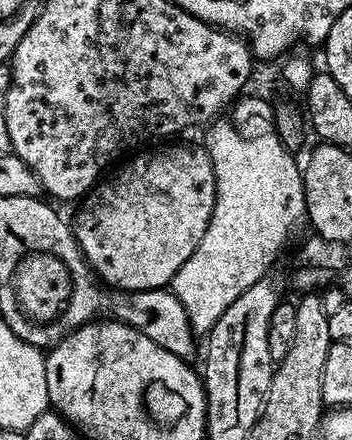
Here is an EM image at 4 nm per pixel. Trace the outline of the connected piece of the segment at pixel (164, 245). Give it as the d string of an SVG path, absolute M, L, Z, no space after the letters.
M171 144L156 152L147 151L151 150L132 155L123 162L128 164L120 163L114 169L115 176L108 175L96 184L83 197L78 205L79 213L73 219L75 240L91 271L104 285L121 288L124 292L167 288L177 270L185 266L189 254L193 254L193 250L201 242L215 205L215 171L206 147L199 146L199 149L195 149L187 144Z

